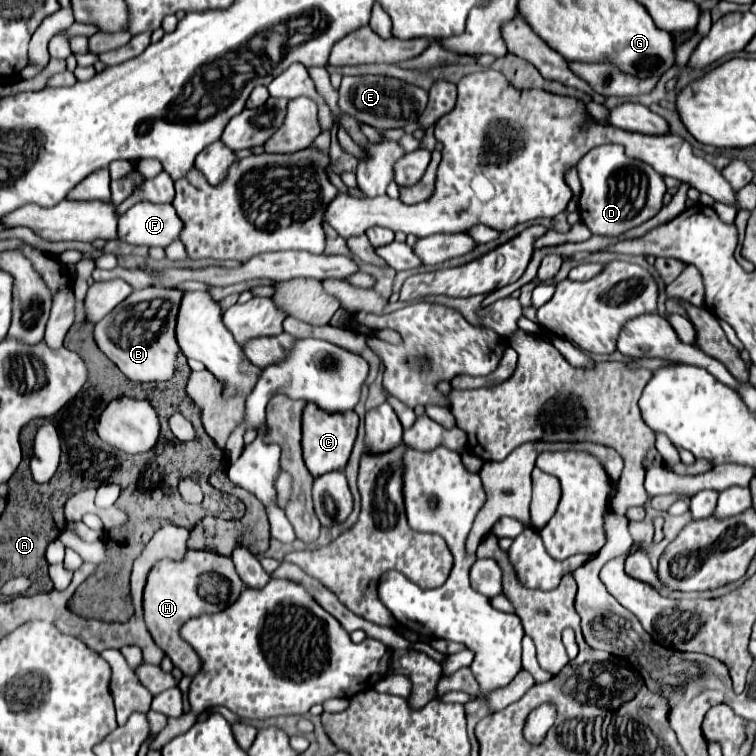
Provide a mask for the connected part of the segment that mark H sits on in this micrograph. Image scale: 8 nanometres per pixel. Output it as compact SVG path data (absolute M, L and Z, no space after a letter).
M189 550L185 560L173 562L173 560L161 560L161 564L153 566L153 572L149 574L143 606L145 606L145 622L149 624L149 632L157 646L173 660L173 664L185 674L195 676L201 670L201 658L199 654L181 638L179 630L181 626L201 614L217 614L235 604L241 596L241 592L247 586L235 572L235 566L231 558L217 556L215 552L197 552Z

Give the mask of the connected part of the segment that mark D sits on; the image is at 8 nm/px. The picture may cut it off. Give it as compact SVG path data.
M619 144L593 148L593 152L587 152L587 156L579 160L577 170L583 184L579 214L593 234L623 234L625 230L653 218L663 206L663 196L667 192L663 176L657 174L649 164L637 158L629 158L625 154L625 148L621 148Z

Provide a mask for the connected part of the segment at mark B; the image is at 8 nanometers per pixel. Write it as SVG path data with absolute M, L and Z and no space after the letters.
M149 286L135 290L109 316L95 326L95 340L101 352L135 382L165 382L175 376L175 362L181 348L175 338L177 314L183 300L181 290Z

